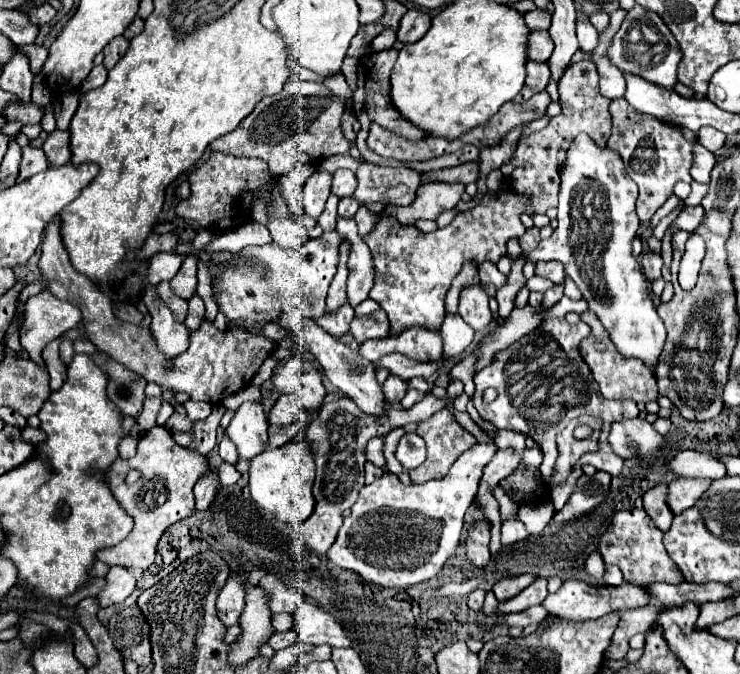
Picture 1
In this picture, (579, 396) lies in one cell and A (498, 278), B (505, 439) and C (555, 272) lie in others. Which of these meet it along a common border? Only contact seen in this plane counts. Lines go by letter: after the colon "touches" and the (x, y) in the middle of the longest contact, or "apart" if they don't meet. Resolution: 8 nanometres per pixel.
A: apart
B: touches (514, 430)
C: apart

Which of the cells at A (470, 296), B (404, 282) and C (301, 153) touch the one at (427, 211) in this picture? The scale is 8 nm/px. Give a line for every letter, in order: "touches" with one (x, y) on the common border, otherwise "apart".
A: apart
B: touches (397, 221)
C: apart

